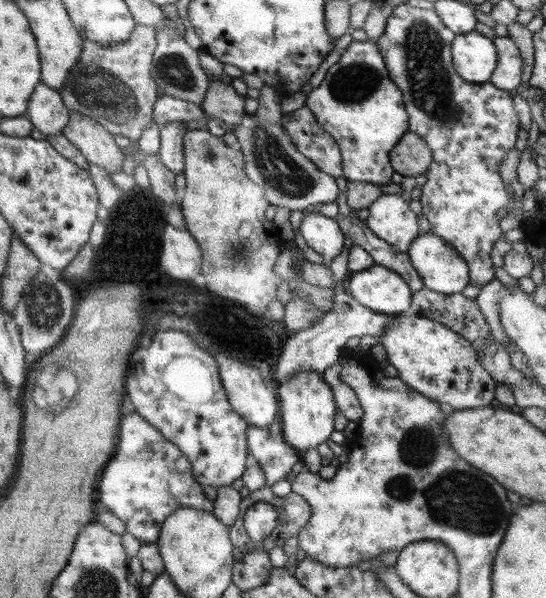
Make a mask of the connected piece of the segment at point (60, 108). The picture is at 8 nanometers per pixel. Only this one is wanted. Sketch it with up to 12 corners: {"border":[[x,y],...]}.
{"border":[[38,84],[24,116],[45,137],[66,126],[58,92]]}

